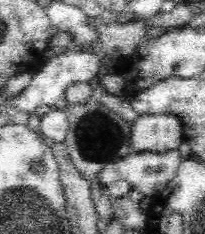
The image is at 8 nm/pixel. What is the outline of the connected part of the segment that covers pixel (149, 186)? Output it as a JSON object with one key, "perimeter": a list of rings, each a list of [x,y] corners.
{"perimeter":[[[179,149],[165,155],[133,153],[123,161],[103,167],[103,171],[99,171],[89,183],[109,187],[113,181],[125,179],[127,183],[131,183],[135,193],[155,199],[175,179],[181,161],[183,159],[179,155]]]}

